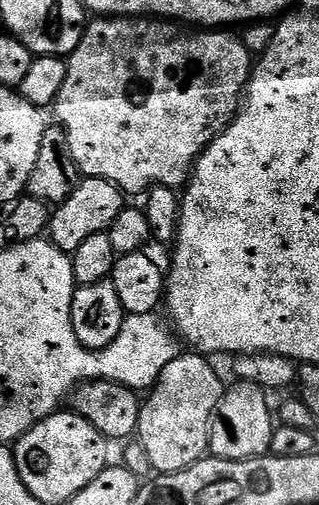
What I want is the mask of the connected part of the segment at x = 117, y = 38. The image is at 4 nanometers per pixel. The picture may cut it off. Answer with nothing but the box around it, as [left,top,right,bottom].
[53,16,253,195]

